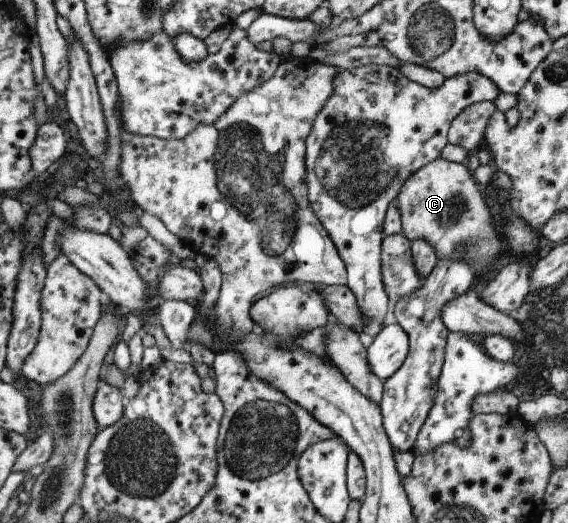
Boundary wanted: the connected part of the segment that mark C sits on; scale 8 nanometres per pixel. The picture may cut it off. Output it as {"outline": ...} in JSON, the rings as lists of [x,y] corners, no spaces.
{"outline":[[[441,157],[427,163],[416,170],[403,184],[396,196],[395,202],[401,219],[401,232],[411,242],[415,239],[426,240],[433,247],[438,259],[460,259],[471,265],[478,276],[492,270],[495,260],[505,254],[501,250],[488,207],[482,194],[482,189],[472,180],[464,164],[452,163]]]}

